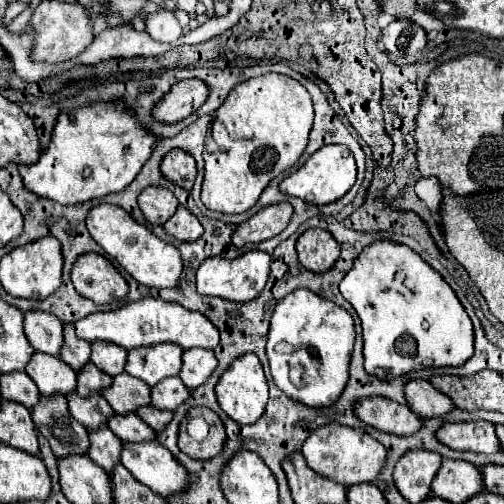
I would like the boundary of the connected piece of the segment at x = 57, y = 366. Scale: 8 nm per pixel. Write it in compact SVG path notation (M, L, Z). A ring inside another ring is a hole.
M34 352L30 364L26 364L26 374L36 382L42 396L52 396L56 392L66 396L76 390L76 372L58 356Z

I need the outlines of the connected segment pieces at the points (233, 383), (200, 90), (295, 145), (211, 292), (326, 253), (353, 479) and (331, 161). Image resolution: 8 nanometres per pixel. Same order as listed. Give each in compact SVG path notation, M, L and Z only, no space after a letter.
M244 354L236 358L230 368L222 374L222 378L216 384L216 398L220 408L238 424L254 424L266 408L268 402L268 382L262 370L262 364L258 356L254 354Z
M198 78L180 80L154 108L154 118L162 122L178 122L194 114L206 102L208 94L210 90L206 88L204 80L198 80Z
M262 74L256 78L250 78L242 84L236 84L224 104L214 112L214 122L212 122L212 148L204 148L204 182L202 182L202 202L206 208L224 212L224 214L240 214L250 210L262 190L274 180L278 174L286 172L292 168L298 158L302 156L306 144L308 144L308 134L312 128L312 100L308 90L294 78L284 76L284 74Z
M250 250L234 260L222 258L222 256L210 256L206 258L200 268L196 270L196 282L198 282L198 292L206 296L220 296L224 300L232 302L248 302L258 296L258 292L264 288L270 272L270 254L260 252L260 250Z
M324 228L306 230L296 242L296 250L300 264L318 274L330 270L340 256L338 242Z
M324 424L322 428L316 428L306 438L306 444L302 446L302 454L306 458L306 464L314 472L332 478L334 482L346 488L358 482L374 482L386 460L386 450L378 440L374 440L362 428L350 428L342 424Z
M322 146L316 150L294 174L280 182L280 190L290 196L298 196L310 204L330 204L342 198L356 182L356 162L346 146Z

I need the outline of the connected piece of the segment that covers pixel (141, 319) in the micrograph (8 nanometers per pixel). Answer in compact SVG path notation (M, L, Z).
M142 298L136 302L126 302L118 310L94 312L78 320L74 326L76 326L76 334L88 342L104 340L104 342L118 344L126 350L136 346L152 346L158 342L174 342L174 344L180 344L184 350L190 350L196 346L214 350L220 340L216 326L204 314L186 310L174 302L164 302L162 298Z

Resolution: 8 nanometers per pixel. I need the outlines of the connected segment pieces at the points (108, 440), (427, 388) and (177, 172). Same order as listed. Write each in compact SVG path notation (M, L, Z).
M98 428L98 432L90 432L90 452L88 456L106 472L112 472L112 468L120 462L122 442L110 428Z
M408 380L404 384L404 396L414 414L420 418L432 418L432 416L444 416L448 414L454 404L450 404L448 396L434 390L430 382L426 380Z
M184 150L168 152L164 156L160 168L168 180L176 182L178 186L182 186L186 190L192 190L192 184L196 180L198 170L196 170L196 160L188 152L184 152Z

